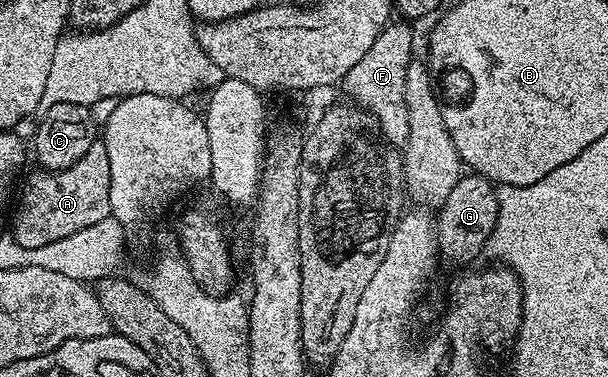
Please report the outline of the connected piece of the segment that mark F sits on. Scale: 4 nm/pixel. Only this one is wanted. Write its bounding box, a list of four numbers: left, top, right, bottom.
[341,22,413,150]

